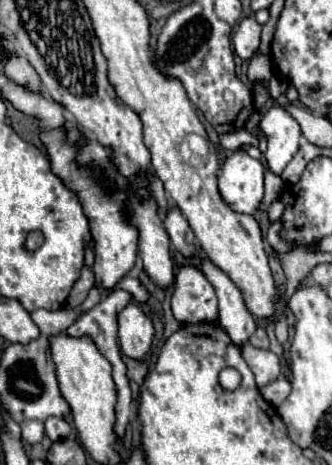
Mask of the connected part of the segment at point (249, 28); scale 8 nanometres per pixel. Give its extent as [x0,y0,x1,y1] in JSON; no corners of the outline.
[232,16,262,60]

